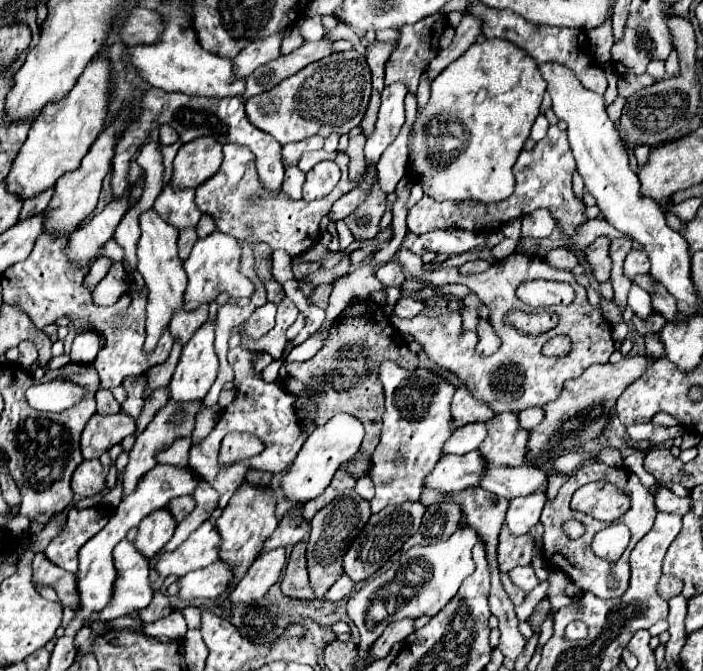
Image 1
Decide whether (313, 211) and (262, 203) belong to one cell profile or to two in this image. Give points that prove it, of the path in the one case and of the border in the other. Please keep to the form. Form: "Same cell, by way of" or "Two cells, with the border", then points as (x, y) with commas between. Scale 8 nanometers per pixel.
Same cell, by way of (296, 214), (284, 205)

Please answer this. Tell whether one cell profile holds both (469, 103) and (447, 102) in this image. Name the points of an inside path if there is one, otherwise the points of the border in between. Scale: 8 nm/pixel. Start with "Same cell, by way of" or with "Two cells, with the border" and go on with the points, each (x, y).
Same cell, by way of (458, 105)

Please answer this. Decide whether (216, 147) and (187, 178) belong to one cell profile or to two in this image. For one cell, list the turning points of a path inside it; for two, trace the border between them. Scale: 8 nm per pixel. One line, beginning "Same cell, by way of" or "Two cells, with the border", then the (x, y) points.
Same cell, by way of (201, 171)

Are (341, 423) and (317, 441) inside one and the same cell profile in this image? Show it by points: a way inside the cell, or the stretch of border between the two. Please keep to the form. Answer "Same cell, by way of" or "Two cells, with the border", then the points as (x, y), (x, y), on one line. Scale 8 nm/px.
Same cell, by way of (331, 437)

